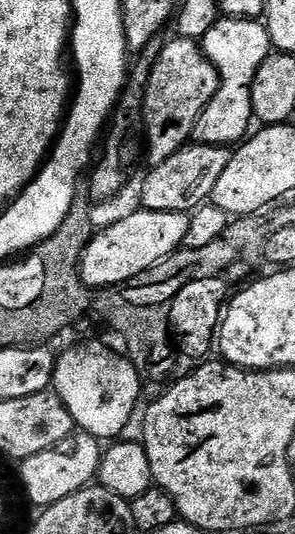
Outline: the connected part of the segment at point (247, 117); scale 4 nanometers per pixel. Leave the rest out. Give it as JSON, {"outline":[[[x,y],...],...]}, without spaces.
{"outline":[[[220,18],[208,34],[200,41],[203,52],[216,66],[220,86],[212,98],[212,102],[202,111],[194,127],[193,139],[200,144],[217,144],[234,146],[247,139],[251,131],[250,124],[254,120],[252,110],[252,82],[256,78],[256,70],[268,58],[272,51],[270,35],[265,23],[257,20],[228,20]]]}

